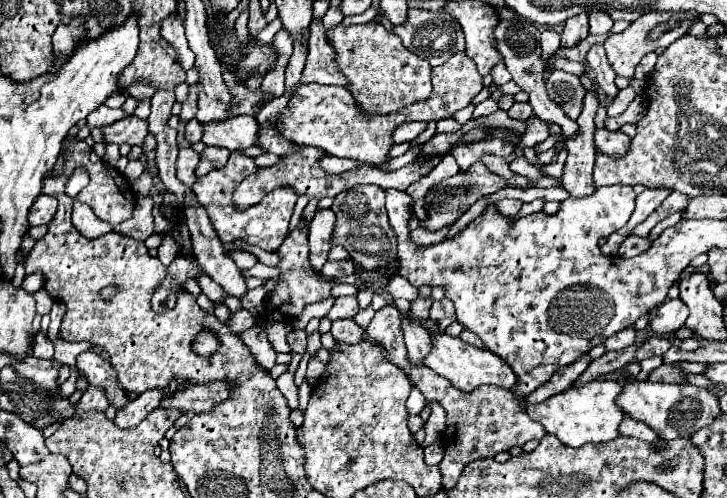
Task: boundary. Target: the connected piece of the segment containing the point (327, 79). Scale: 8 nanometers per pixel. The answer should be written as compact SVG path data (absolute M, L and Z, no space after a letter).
M321 20L311 22L311 36L309 36L309 54L307 54L307 66L303 70L303 78L299 84L317 82L317 84L333 84L349 88L349 82L345 74L335 66L335 52L329 40L325 38L325 28Z

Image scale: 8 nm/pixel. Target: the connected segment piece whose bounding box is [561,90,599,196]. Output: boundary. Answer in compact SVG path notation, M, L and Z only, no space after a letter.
M585 90L583 98L583 110L577 118L579 130L575 136L565 140L565 148L569 152L565 168L563 168L563 180L561 186L571 196L585 196L593 194L593 162L595 162L595 144L593 144L593 132L595 132L595 114L599 108L597 92Z

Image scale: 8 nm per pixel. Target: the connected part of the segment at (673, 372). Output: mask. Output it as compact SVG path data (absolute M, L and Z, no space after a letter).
M663 364L659 368L655 368L653 372L649 372L647 380L649 382L675 382L675 384L685 384L685 372L675 368L675 366L669 366L669 364Z

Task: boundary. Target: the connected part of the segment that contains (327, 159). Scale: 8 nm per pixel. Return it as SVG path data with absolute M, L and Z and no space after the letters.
M323 156L319 160L319 166L329 172L329 174L343 174L347 170L355 170L361 166L361 162L355 160L343 160L343 158L335 158L335 156Z

